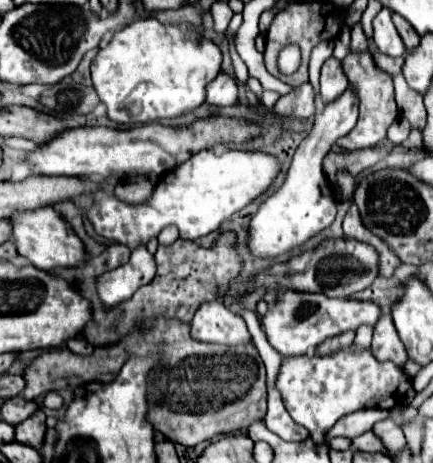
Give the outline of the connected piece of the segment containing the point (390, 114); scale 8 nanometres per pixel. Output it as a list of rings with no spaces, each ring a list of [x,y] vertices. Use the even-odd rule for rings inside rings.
[[[349,53],[343,61],[341,61],[341,69],[351,85],[351,89],[355,91],[355,95],[359,97],[359,121],[355,125],[355,129],[341,137],[337,141],[337,147],[341,149],[367,149],[367,147],[375,147],[381,139],[387,137],[387,129],[393,125],[393,121],[399,117],[399,109],[395,103],[395,95],[393,95],[393,81],[387,73],[383,73],[371,59],[369,53]]]

